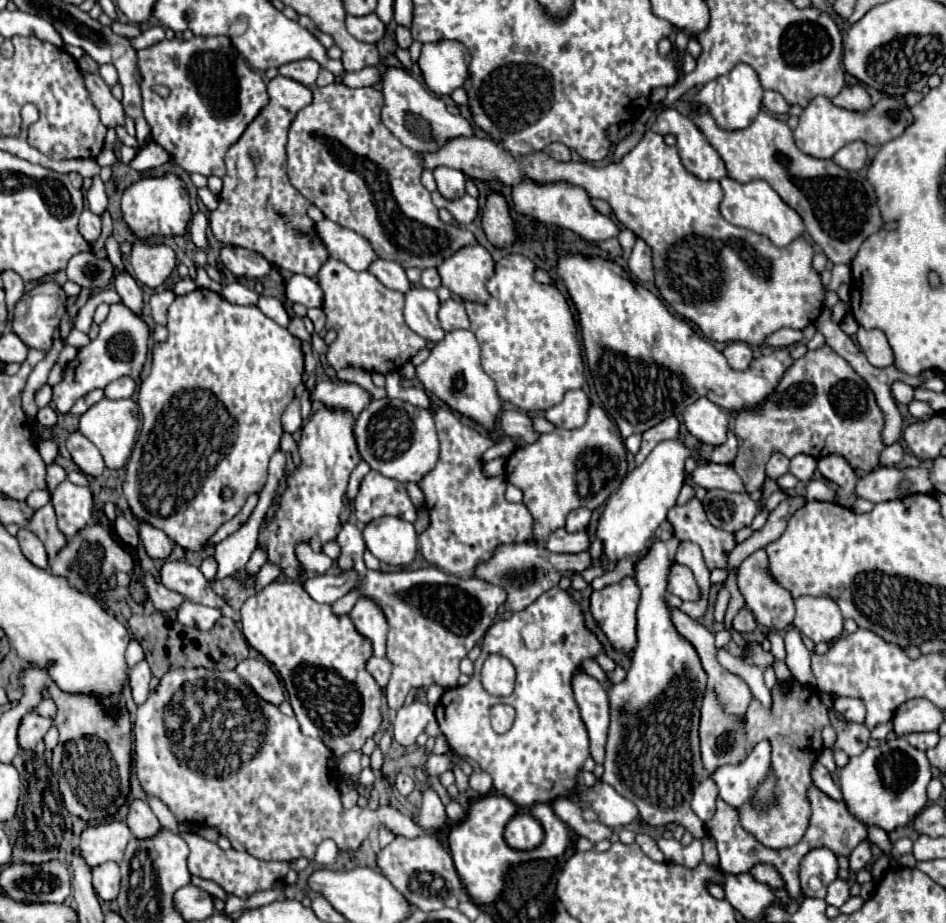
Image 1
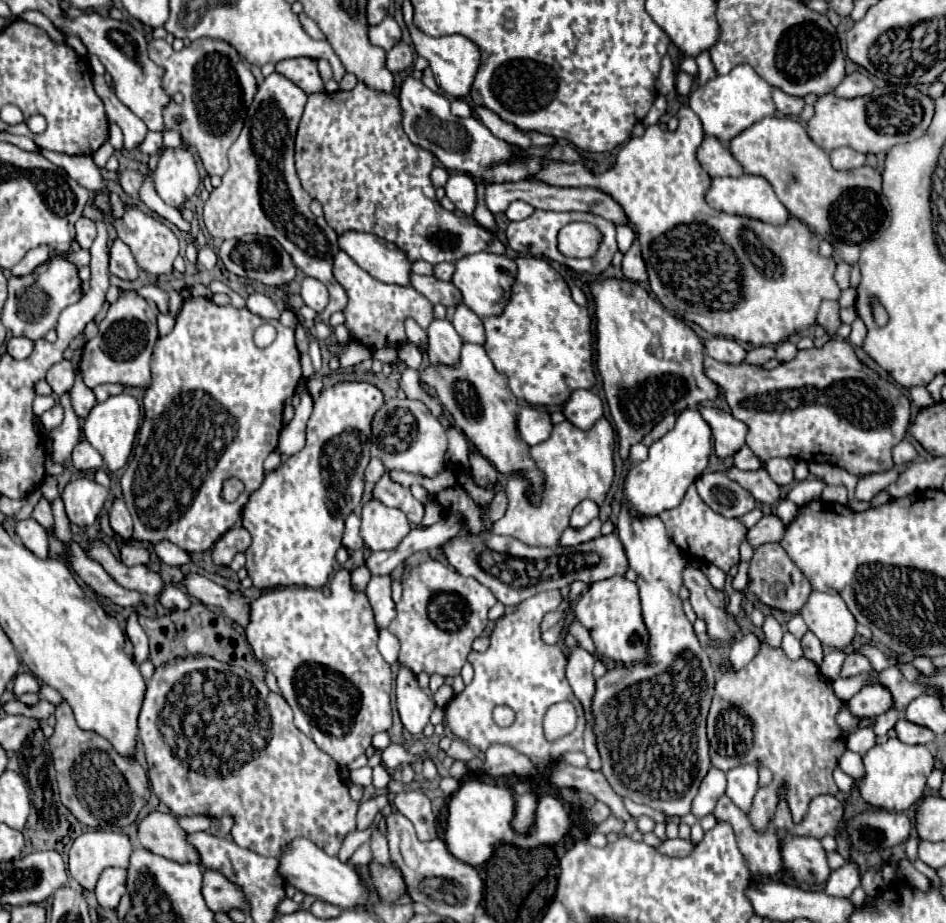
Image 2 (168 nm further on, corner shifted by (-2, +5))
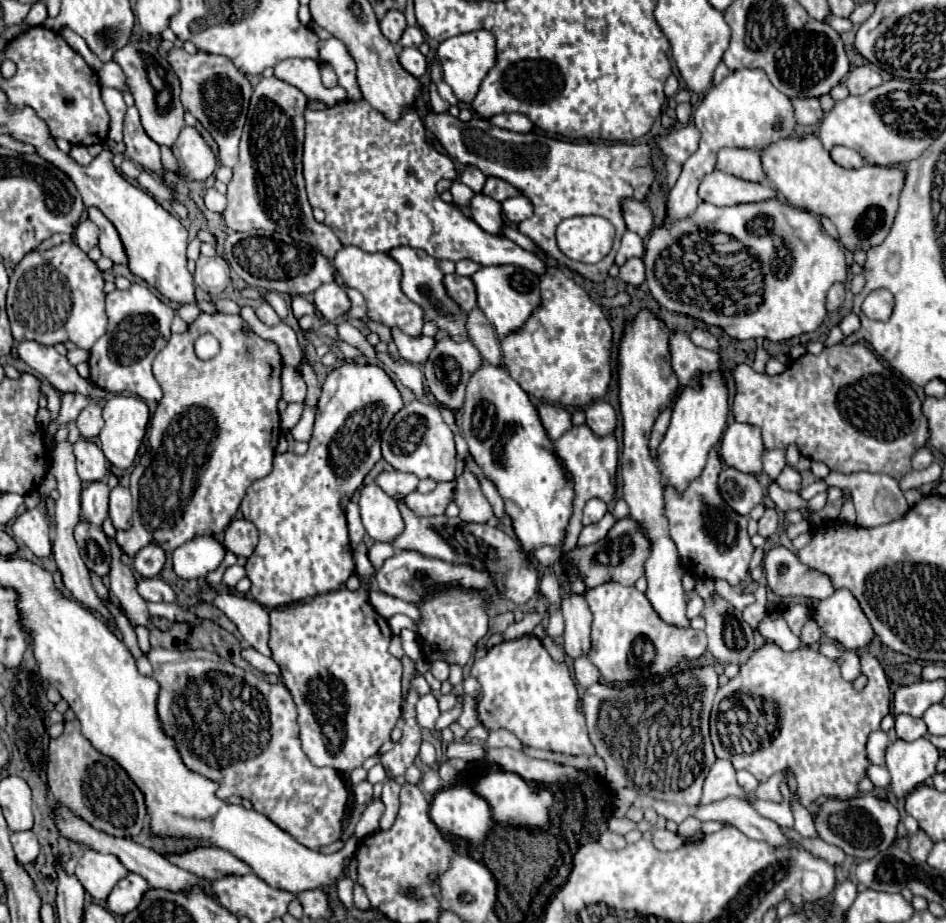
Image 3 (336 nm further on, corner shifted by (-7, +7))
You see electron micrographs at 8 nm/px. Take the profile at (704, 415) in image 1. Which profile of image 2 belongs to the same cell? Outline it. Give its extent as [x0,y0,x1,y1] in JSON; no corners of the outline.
[699,407,747,457]

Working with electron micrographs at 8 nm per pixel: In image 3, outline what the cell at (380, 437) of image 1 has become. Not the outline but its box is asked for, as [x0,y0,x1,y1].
[382,399,456,481]

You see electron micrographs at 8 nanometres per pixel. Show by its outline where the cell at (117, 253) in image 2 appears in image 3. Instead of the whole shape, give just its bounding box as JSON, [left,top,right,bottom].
[86,207,126,265]

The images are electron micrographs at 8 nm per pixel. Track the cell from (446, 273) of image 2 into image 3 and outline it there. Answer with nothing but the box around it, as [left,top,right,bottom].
[456,259,482,275]

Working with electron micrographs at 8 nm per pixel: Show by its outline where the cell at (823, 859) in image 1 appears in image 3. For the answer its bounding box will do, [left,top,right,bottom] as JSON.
[694,797,796,847]

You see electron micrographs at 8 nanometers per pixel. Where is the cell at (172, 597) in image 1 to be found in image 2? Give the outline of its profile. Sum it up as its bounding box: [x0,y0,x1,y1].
[87,541,163,597]

